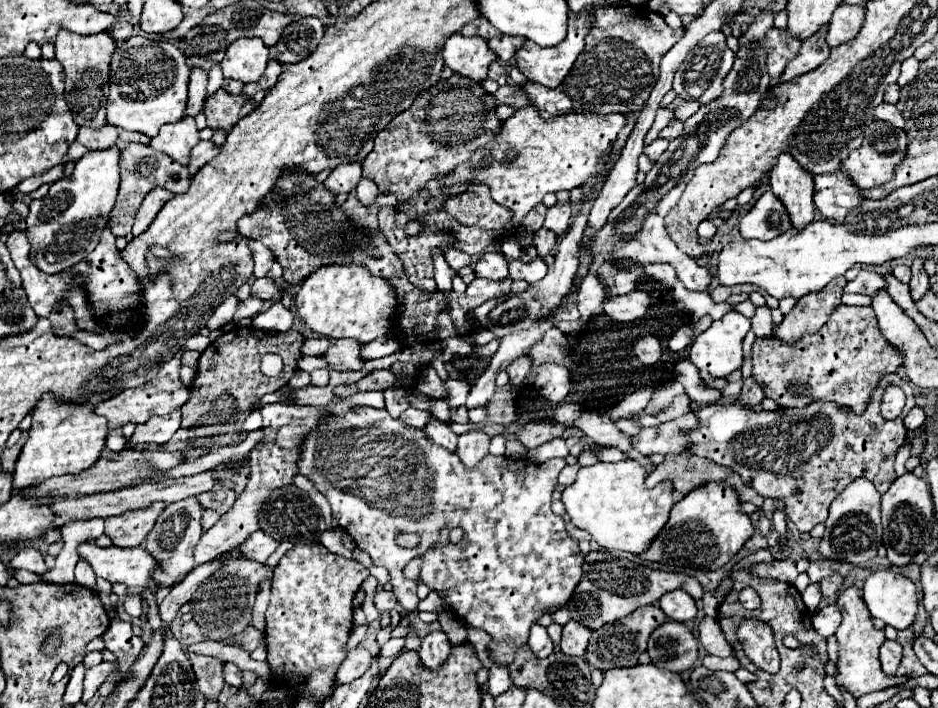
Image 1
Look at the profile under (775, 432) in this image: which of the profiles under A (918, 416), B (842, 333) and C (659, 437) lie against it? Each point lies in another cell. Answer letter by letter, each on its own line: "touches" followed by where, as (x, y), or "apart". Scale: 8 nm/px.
A: touches (905, 425)
B: touches (840, 404)
C: touches (693, 430)

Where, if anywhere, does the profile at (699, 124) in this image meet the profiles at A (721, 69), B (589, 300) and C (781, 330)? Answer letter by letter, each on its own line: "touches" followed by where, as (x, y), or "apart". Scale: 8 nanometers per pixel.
A: touches (721, 82)
B: touches (599, 258)
C: apart

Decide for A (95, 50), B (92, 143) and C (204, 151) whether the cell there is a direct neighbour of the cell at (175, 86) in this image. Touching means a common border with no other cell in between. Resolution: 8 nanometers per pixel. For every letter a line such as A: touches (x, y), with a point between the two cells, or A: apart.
A: touches (109, 82)
B: touches (113, 125)
C: apart

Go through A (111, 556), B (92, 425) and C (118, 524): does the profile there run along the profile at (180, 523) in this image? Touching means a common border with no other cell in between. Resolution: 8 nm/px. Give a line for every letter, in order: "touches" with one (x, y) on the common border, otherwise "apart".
A: touches (155, 558)
B: apart
C: touches (154, 524)

